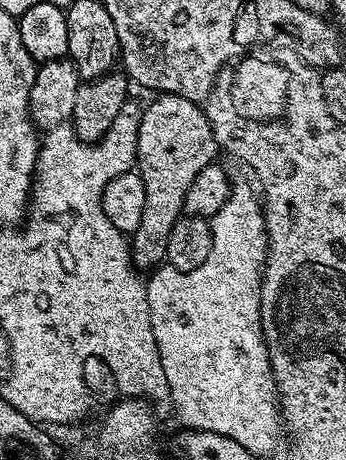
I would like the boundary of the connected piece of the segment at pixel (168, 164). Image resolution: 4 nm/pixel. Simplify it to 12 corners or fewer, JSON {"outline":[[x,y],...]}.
{"outline":[[154,96],[137,122],[147,203],[138,271],[165,261],[187,187],[219,146],[198,102]]}

